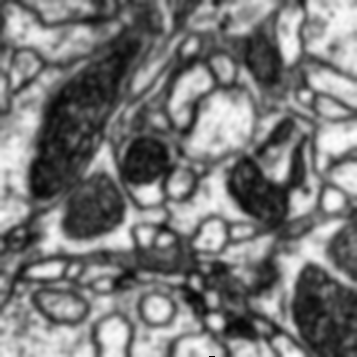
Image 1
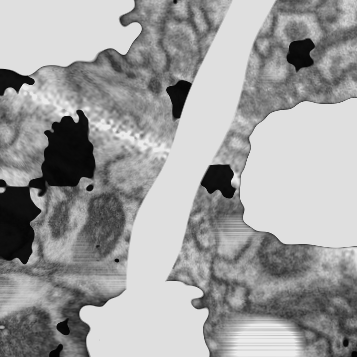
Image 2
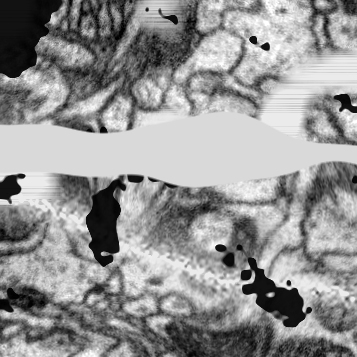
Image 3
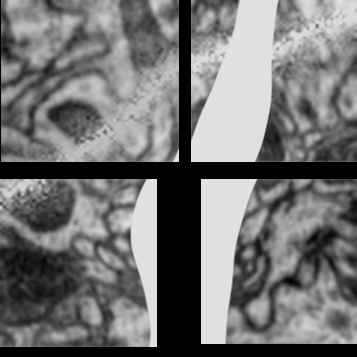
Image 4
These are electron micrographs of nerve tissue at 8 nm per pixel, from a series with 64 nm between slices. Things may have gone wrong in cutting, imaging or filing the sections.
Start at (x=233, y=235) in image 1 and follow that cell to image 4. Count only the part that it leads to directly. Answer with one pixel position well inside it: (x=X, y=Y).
(x=82, y=247)

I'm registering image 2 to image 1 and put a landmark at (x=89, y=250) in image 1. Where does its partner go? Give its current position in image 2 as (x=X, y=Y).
(x=306, y=295)

